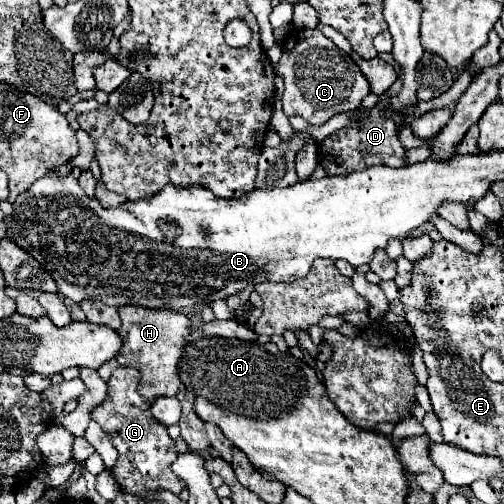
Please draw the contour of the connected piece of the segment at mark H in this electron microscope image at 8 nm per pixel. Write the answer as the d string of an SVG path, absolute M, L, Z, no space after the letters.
M123 306L117 310L123 326L119 328L119 336L123 338L123 346L119 356L115 358L121 366L133 366L141 372L141 380L137 392L151 404L157 396L175 396L183 386L177 376L177 364L183 356L183 348L187 344L187 336L191 334L191 322L187 316L169 310L149 310L139 306Z

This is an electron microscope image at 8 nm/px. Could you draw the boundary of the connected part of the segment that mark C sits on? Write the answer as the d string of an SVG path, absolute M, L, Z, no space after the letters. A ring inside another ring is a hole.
M295 28L283 42L283 56L275 66L277 76L285 80L281 106L287 116L303 116L309 124L321 126L331 116L353 112L369 94L369 82L349 54L339 50L321 30Z

